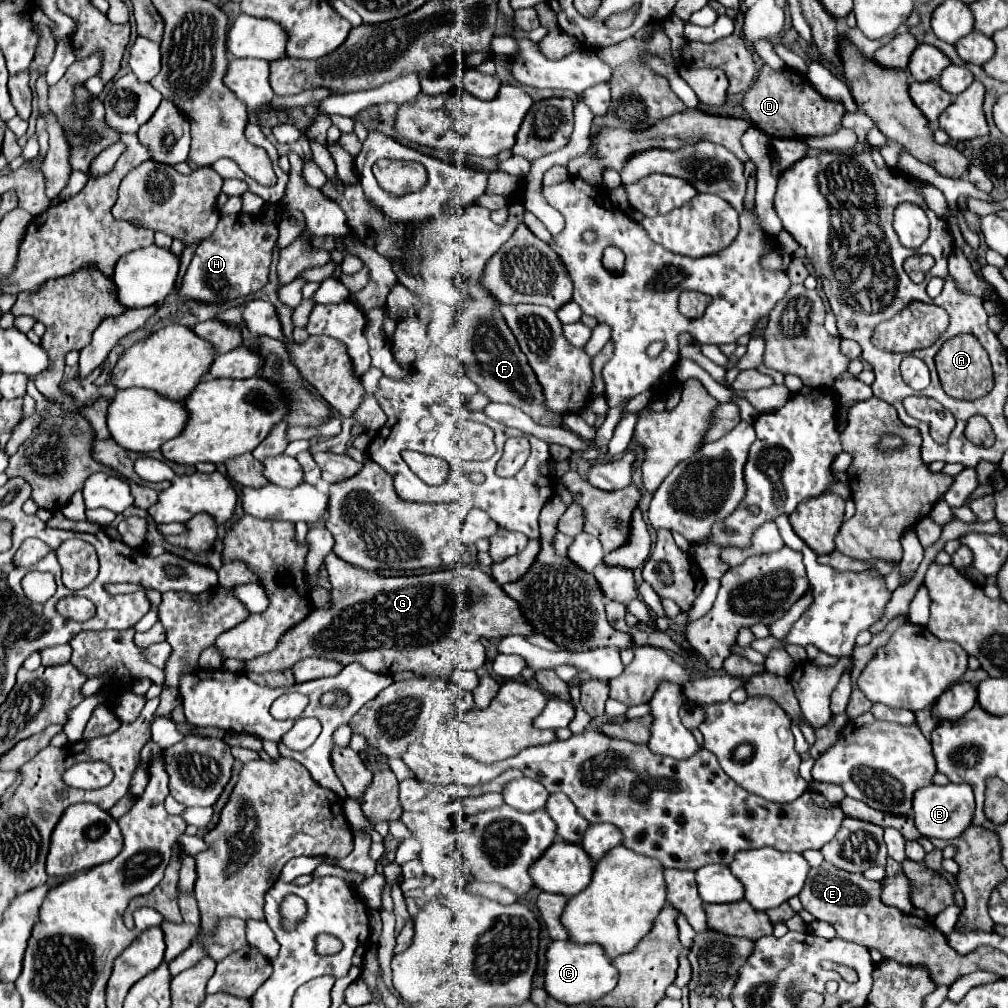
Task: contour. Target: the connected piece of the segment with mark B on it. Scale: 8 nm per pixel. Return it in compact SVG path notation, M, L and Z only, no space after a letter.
M946 784L946 786L926 786L914 794L914 822L922 836L952 840L958 838L970 824L974 816L974 794L970 784Z

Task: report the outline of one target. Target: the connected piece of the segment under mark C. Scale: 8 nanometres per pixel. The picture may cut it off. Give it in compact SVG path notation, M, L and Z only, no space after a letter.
M552 942L546 952L546 982L544 988L556 1000L572 1004L588 1004L606 996L618 982L618 970L604 954L600 944L576 944L576 942Z

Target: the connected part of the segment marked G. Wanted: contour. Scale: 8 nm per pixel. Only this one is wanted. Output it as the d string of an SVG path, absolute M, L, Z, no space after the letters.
M330 552L324 560L332 592L330 592L330 608L328 610L312 610L302 622L298 622L294 628L286 630L282 638L278 640L278 646L262 654L254 660L248 660L244 670L246 672L274 672L274 670L286 670L294 666L302 658L320 656L338 660L340 664L360 662L366 670L392 674L402 670L414 670L424 676L440 676L450 678L452 670L462 668L462 662L478 664L478 640L480 638L502 638L510 634L534 634L530 630L530 624L526 624L526 618L522 616L522 610L518 608L518 602L510 600L506 592L496 584L494 578L486 576L480 568L472 566L458 566L448 570L438 570L430 574L420 576L400 576L400 578L386 578L378 576L376 572L368 572L362 568L356 568L342 558L338 558L334 552Z

